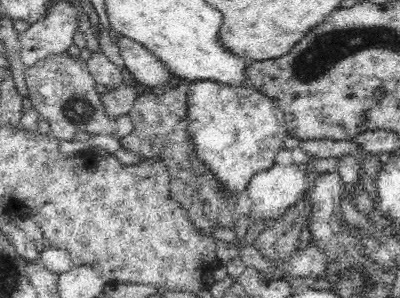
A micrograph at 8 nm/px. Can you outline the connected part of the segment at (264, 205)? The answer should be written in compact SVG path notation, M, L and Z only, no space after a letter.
M302 163L275 164L270 169L256 173L248 185L248 196L252 202L248 216L252 221L276 219L290 205L302 199L306 181L307 165Z

